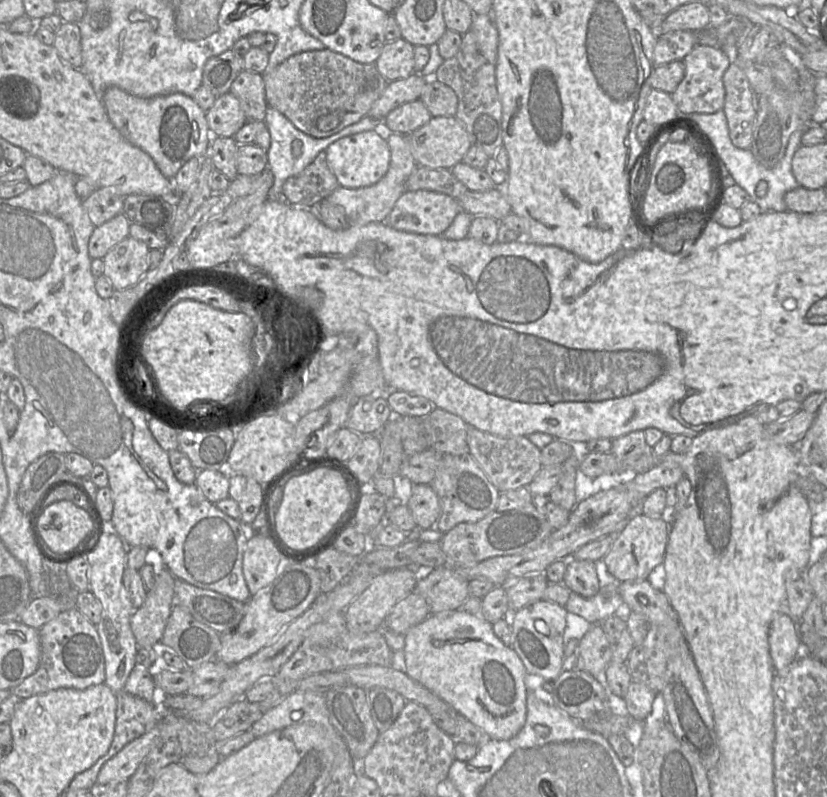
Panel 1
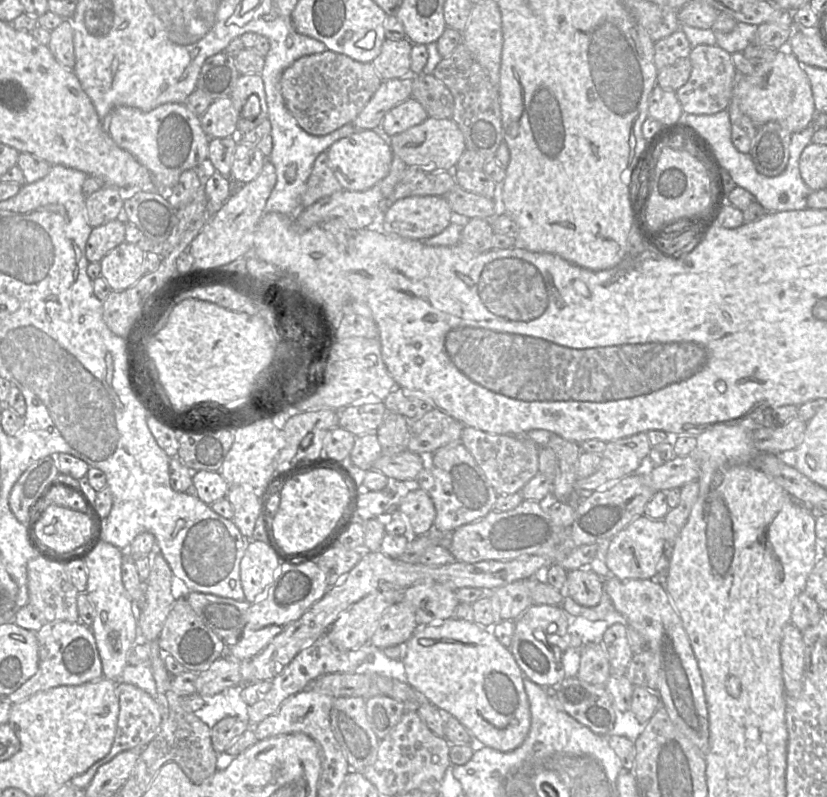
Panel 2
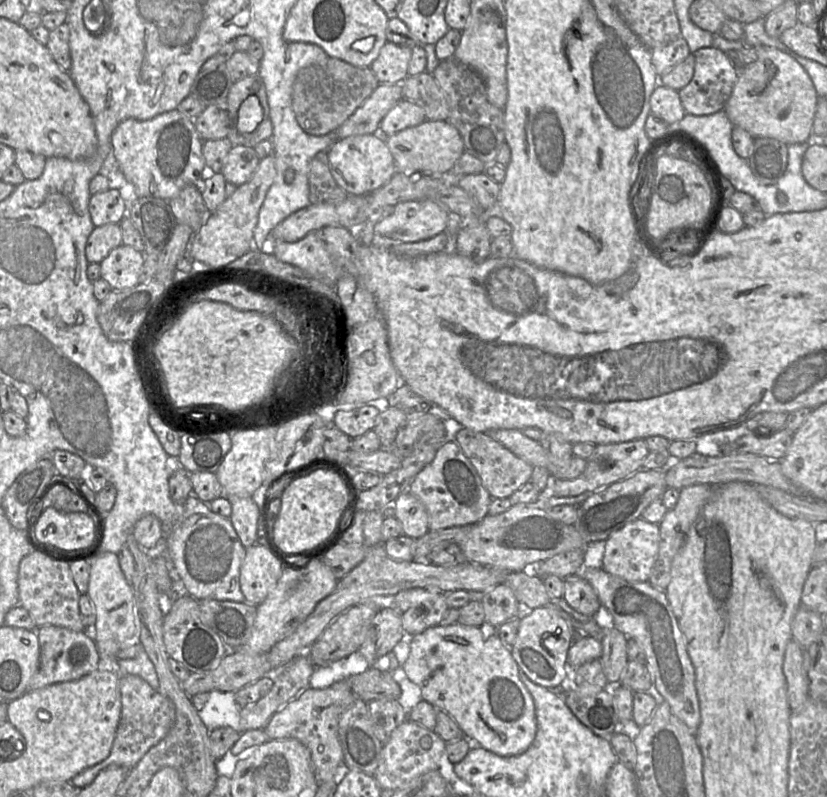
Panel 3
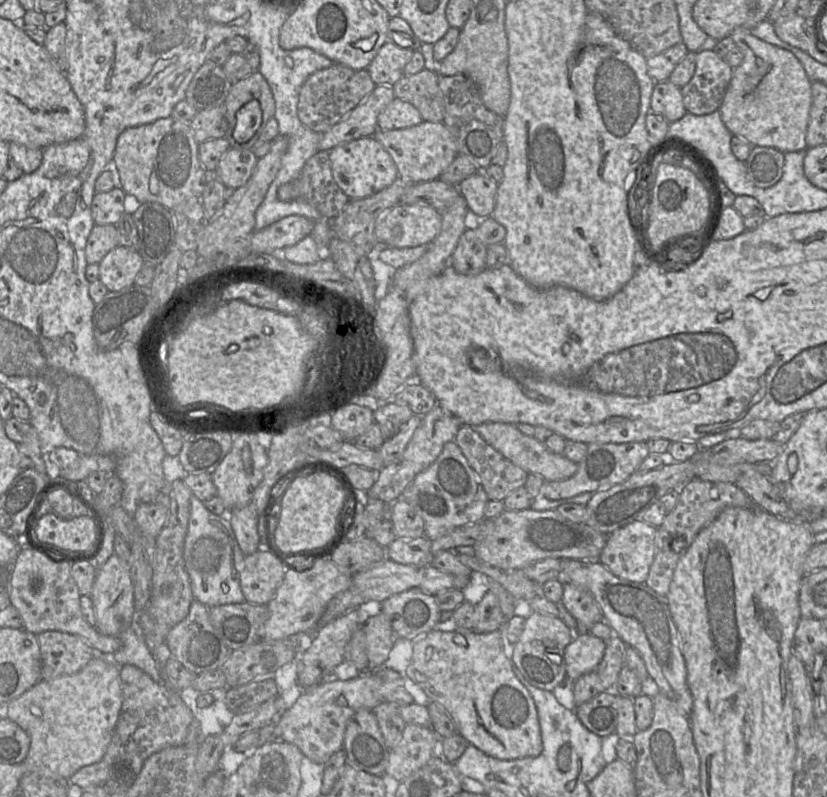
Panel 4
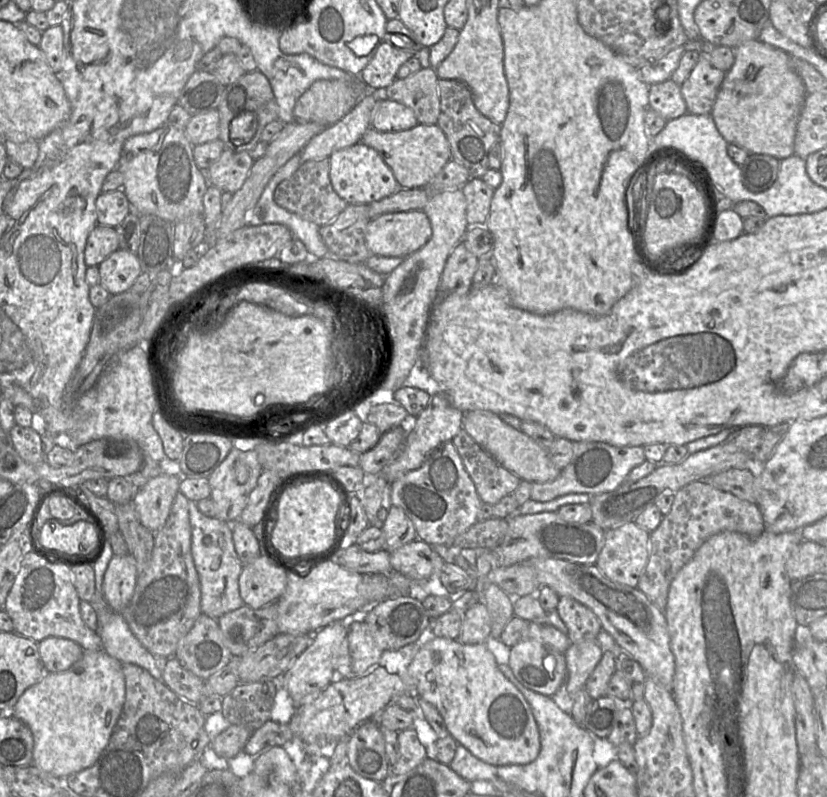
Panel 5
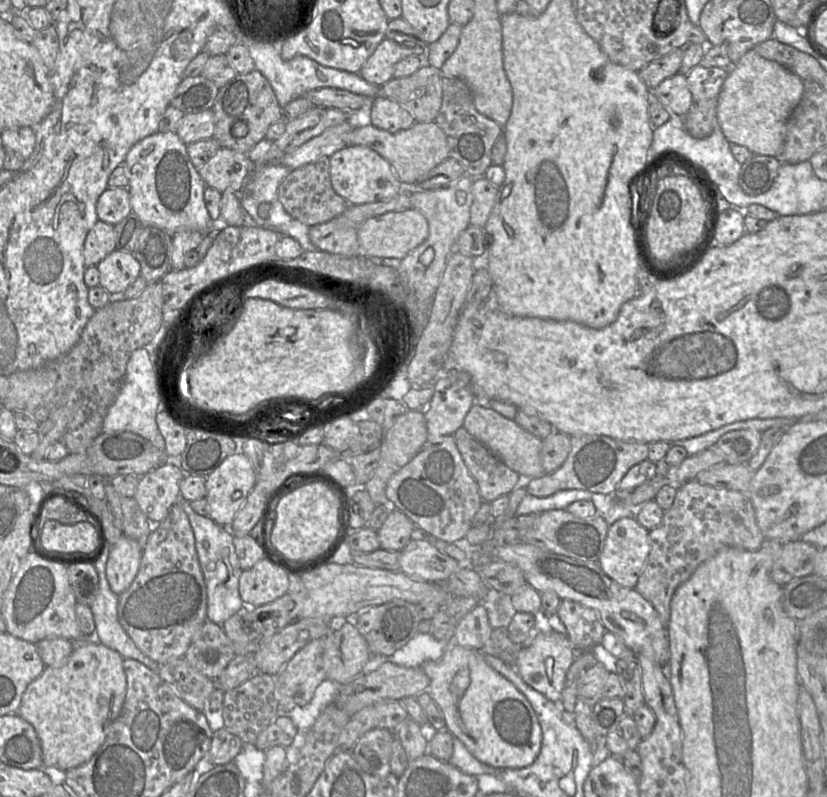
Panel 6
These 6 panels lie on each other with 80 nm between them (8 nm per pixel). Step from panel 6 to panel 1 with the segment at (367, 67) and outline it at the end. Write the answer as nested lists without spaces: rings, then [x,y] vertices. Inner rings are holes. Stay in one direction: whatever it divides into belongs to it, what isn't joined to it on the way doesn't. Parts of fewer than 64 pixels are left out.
[[[403,38],[386,42],[375,66],[388,82],[408,77],[414,72],[414,46]]]

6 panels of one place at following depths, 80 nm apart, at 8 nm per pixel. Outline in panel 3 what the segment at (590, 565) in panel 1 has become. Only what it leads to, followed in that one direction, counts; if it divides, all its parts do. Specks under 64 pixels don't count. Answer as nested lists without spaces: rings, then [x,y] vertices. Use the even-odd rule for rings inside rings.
[[[576,574],[564,579],[563,598],[573,609],[587,616],[595,615],[601,606],[591,584]]]

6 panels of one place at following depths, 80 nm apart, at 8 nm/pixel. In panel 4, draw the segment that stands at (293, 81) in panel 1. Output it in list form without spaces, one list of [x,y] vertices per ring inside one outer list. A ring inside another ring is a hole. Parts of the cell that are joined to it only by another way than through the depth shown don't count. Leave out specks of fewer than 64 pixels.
[[[333,63],[309,75],[302,84],[297,104],[298,118],[306,128],[324,133],[358,106],[375,86],[367,69],[355,70]]]

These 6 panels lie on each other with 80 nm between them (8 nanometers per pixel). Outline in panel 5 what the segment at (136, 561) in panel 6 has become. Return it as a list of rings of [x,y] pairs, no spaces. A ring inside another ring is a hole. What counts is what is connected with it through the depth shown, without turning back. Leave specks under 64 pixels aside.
[[[130,554],[114,555],[104,574],[103,594],[110,607],[121,613],[130,602],[138,577],[134,559]]]

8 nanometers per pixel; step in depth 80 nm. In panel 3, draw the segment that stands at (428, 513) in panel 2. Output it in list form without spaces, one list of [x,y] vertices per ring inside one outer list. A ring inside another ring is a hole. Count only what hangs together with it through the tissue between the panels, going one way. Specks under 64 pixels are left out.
[[[406,491],[397,497],[395,503],[395,517],[401,523],[404,535],[418,539],[429,531],[426,508],[417,497]]]

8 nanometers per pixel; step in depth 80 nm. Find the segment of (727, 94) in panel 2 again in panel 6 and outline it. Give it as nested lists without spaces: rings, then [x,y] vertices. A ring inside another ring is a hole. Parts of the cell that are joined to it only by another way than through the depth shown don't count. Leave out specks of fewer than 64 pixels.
[[[697,65],[687,74],[687,85],[693,102],[705,102],[718,96],[724,83],[728,69],[719,67],[703,67]]]

